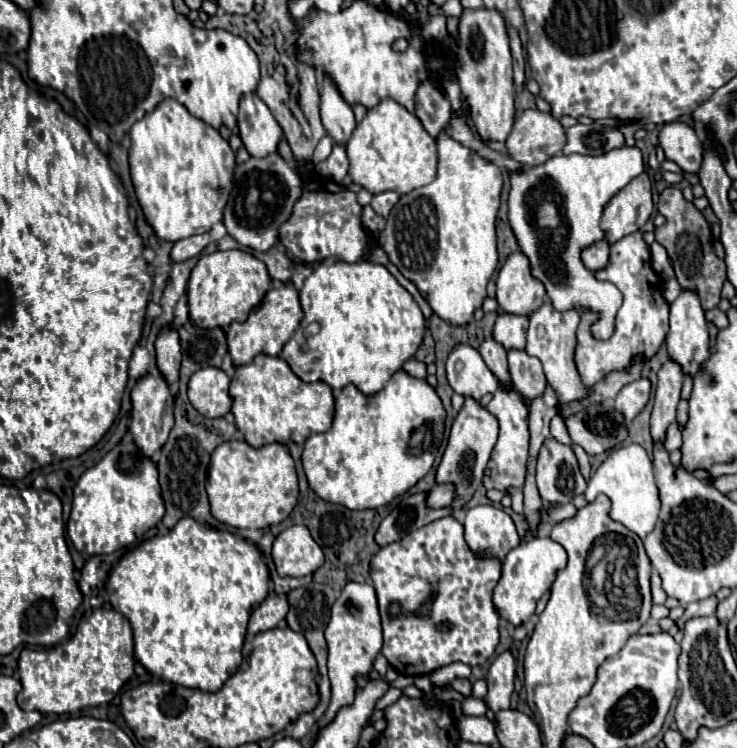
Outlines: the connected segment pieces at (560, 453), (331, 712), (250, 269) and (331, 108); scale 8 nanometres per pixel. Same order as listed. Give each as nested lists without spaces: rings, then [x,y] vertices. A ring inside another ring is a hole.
[[[545,438],[537,458],[537,486],[541,498],[553,504],[573,502],[577,494],[585,492],[587,482],[579,472],[571,446]]]
[[[349,582],[337,602],[331,608],[331,620],[325,630],[325,640],[329,644],[329,680],[331,680],[331,704],[325,716],[319,720],[319,726],[325,726],[335,718],[339,706],[347,706],[355,698],[357,676],[367,676],[373,668],[375,656],[381,652],[381,618],[377,608],[375,588],[369,584]]]
[[[243,250],[213,252],[201,256],[195,268],[191,270],[187,298],[189,298],[189,316],[199,328],[223,328],[227,330],[231,322],[245,322],[247,314],[263,300],[271,286],[271,278],[261,260]]]
[[[325,78],[325,84],[323,84],[321,120],[323,120],[327,134],[339,146],[345,146],[349,142],[351,132],[357,124],[351,106],[347,106],[343,98],[339,98],[339,90],[335,90],[335,84],[331,82],[331,78]]]

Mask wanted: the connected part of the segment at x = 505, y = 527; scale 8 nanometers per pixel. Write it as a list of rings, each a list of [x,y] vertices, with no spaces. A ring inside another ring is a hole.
[[[479,504],[469,508],[463,526],[469,548],[483,558],[503,560],[507,552],[521,544],[511,516],[493,504]]]

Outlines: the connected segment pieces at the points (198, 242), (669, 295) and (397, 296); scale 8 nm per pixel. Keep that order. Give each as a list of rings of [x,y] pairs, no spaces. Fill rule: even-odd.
[[[199,234],[199,236],[183,238],[183,240],[175,242],[175,246],[171,250],[171,260],[173,262],[185,262],[185,260],[197,256],[209,242],[211,242],[209,234]]]
[[[675,278],[665,282],[665,286],[663,286],[663,298],[665,298],[669,304],[679,296],[679,292],[681,292],[681,288],[679,288],[679,284],[677,284]]]
[[[330,258],[318,262],[299,290],[299,302],[305,318],[283,346],[281,358],[303,382],[325,382],[331,388],[353,384],[361,394],[371,396],[421,346],[425,332],[421,308],[381,264],[367,260],[355,264],[330,262]],[[311,322],[319,324],[319,332],[305,336],[303,330]]]

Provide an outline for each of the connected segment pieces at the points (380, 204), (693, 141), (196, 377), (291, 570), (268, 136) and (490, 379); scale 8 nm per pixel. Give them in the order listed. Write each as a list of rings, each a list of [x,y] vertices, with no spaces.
[[[381,192],[381,194],[375,194],[375,196],[373,196],[371,208],[373,208],[379,216],[387,218],[387,214],[391,212],[391,208],[393,208],[393,204],[395,204],[397,200],[399,200],[399,194],[397,194],[397,192]]]
[[[683,122],[665,124],[659,132],[659,146],[665,150],[665,156],[677,162],[685,172],[697,174],[703,162],[703,142],[697,138],[695,130]]]
[[[201,368],[189,378],[189,400],[205,418],[219,418],[231,410],[229,376],[221,368]]]
[[[289,526],[273,542],[273,562],[279,576],[307,576],[323,566],[323,552],[305,526]]]
[[[257,94],[243,96],[237,122],[239,136],[251,156],[265,158],[277,152],[277,146],[283,140],[283,130]]]
[[[459,344],[447,358],[447,380],[451,388],[473,400],[479,400],[485,394],[495,394],[499,382],[491,370],[487,370],[479,352],[467,344]]]

